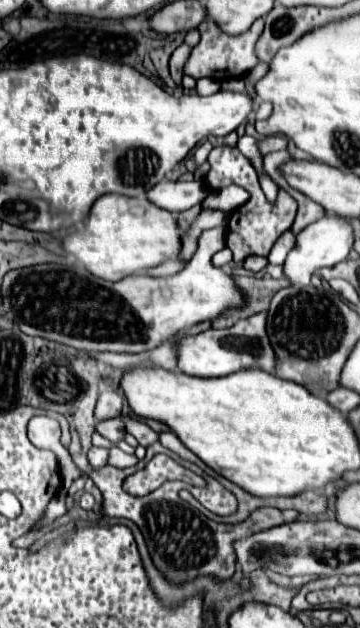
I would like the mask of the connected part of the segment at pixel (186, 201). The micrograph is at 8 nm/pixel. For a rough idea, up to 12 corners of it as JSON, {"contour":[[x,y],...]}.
{"contour":[[164,180],[148,200],[164,210],[182,212],[212,190],[206,184]]}

